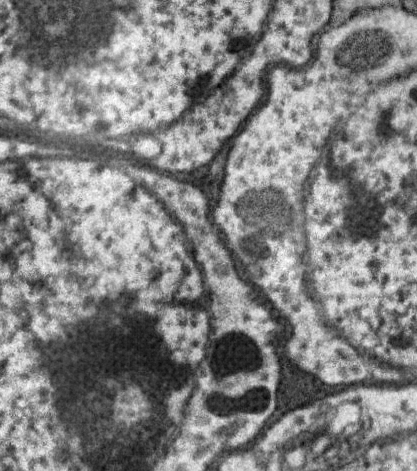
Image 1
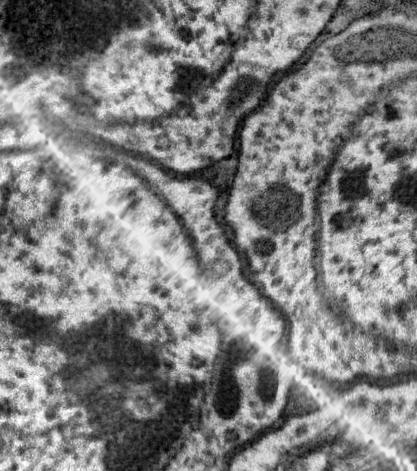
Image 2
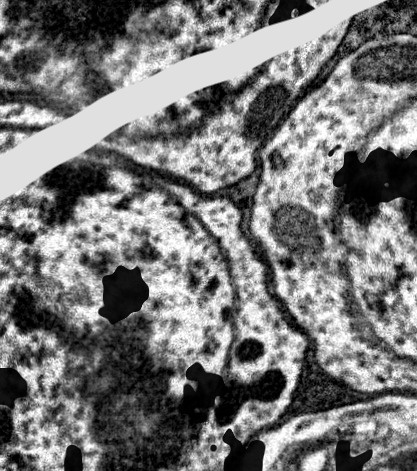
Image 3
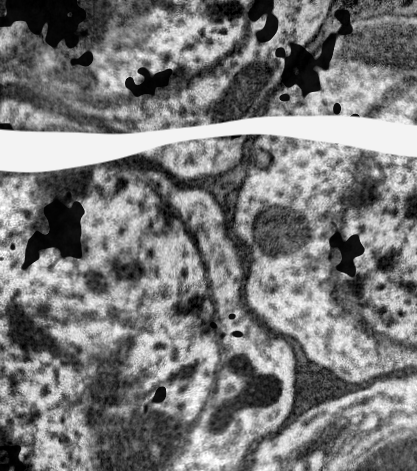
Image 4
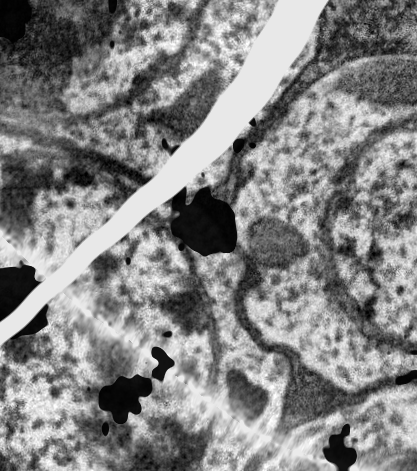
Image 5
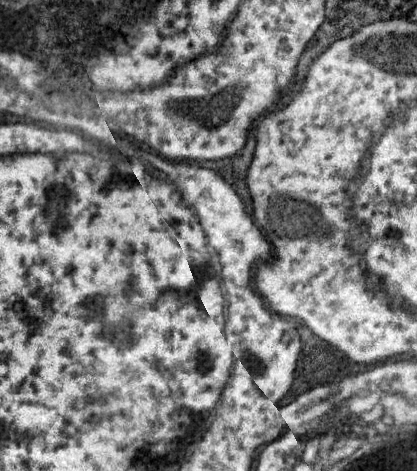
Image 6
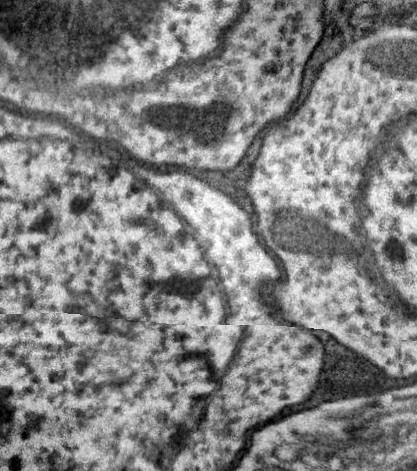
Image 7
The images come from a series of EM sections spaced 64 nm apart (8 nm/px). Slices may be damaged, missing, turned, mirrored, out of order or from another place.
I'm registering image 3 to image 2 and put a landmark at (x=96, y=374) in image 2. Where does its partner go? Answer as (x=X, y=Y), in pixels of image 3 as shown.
(x=99, y=384)

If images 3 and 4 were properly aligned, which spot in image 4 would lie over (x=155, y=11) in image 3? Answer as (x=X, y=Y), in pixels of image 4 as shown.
(x=138, y=18)

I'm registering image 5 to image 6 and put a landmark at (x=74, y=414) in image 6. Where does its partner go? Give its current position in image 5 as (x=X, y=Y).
(x=70, y=439)

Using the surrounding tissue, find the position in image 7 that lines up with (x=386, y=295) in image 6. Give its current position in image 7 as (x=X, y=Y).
(x=393, y=312)

